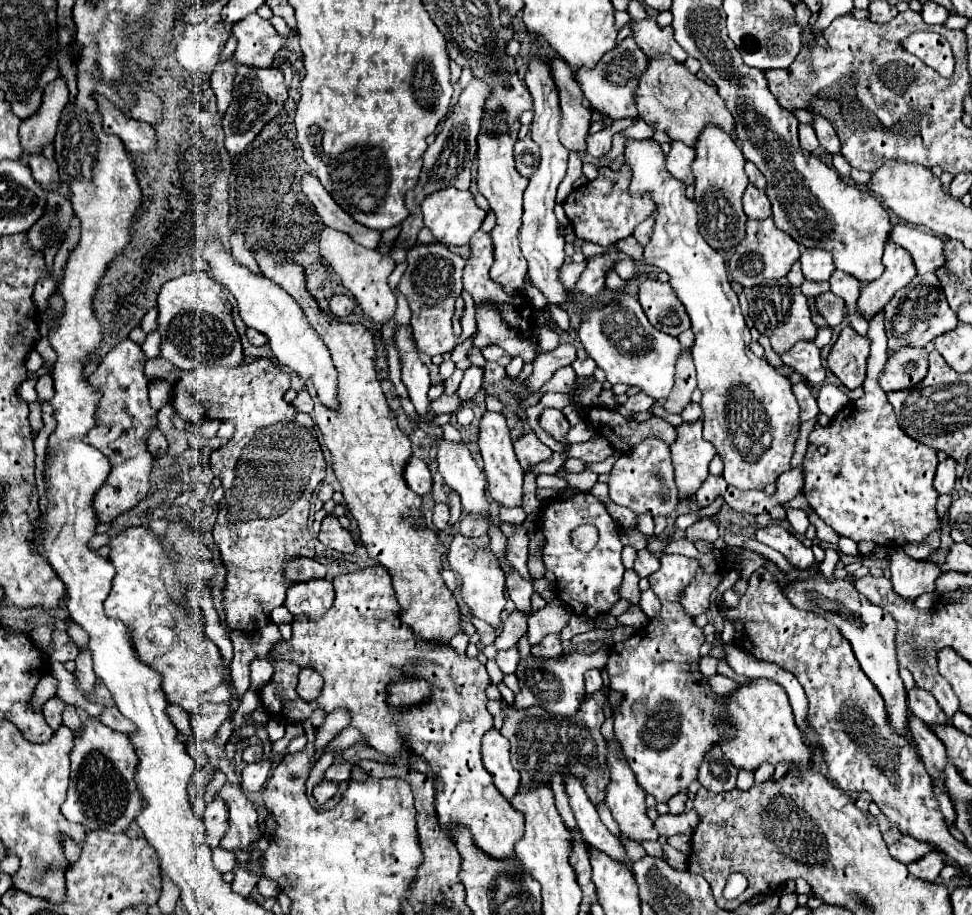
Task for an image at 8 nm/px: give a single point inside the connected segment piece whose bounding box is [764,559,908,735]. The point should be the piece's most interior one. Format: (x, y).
(870, 630)

